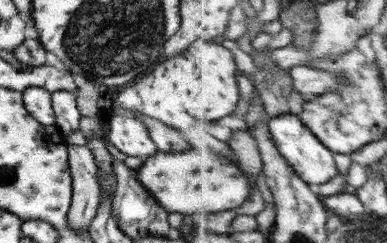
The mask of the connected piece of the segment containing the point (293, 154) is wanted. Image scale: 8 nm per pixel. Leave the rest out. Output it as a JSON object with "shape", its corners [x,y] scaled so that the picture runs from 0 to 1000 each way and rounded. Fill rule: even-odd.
{"shape":[[[739,465],[703,486],[695,514],[718,609],[796,757],[842,757],[881,716],[866,626],[811,551],[775,473]]]}

